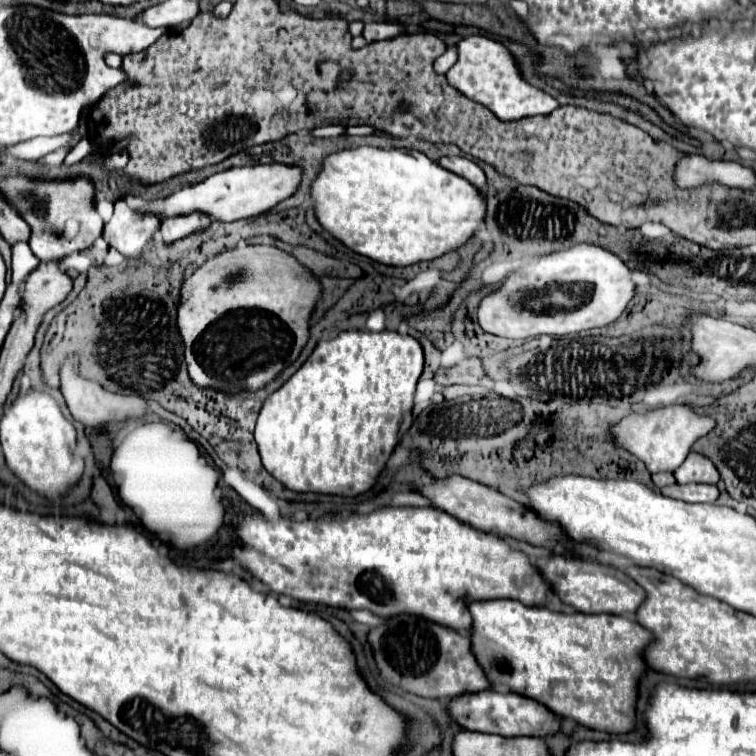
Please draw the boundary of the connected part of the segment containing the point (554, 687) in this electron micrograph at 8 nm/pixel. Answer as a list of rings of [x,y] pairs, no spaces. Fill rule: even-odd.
[[[475,601],[469,605],[469,611],[473,615],[473,629],[471,629],[471,647],[473,647],[473,655],[477,655],[479,665],[483,667],[489,683],[493,689],[499,691],[513,691],[525,697],[531,697],[539,703],[543,703],[547,709],[551,709],[553,713],[561,715],[561,717],[569,717],[575,719],[577,723],[589,727],[589,729],[597,729],[603,733],[615,733],[615,735],[623,735],[623,733],[631,733],[637,725],[637,695],[639,695],[639,681],[643,679],[643,675],[647,673],[647,663],[643,659],[643,647],[647,647],[653,641],[653,633],[647,631],[645,627],[641,627],[635,619],[629,619],[625,615],[585,615],[585,613],[573,613],[573,615],[565,615],[565,613],[555,613],[549,611],[547,607],[527,607],[519,601]]]

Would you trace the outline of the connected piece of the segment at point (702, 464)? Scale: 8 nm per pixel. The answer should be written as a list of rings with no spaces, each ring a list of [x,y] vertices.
[[[691,451],[685,459],[685,463],[675,469],[675,479],[677,483],[711,483],[717,485],[719,481],[719,471],[715,469],[713,461],[701,453]]]

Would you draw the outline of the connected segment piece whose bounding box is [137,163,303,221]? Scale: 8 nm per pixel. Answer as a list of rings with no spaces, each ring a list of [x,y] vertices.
[[[271,163],[271,165],[253,165],[253,167],[233,167],[223,173],[211,175],[199,185],[183,187],[181,191],[175,191],[167,199],[159,199],[153,203],[141,201],[137,211],[155,213],[157,217],[175,217],[175,215],[187,215],[191,211],[203,211],[217,221],[237,221],[237,219],[267,213],[277,203],[289,199],[297,191],[301,177],[303,177],[303,169],[297,165]]]

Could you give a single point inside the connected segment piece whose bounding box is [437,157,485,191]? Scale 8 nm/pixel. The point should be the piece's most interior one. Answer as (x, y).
(462, 166)

